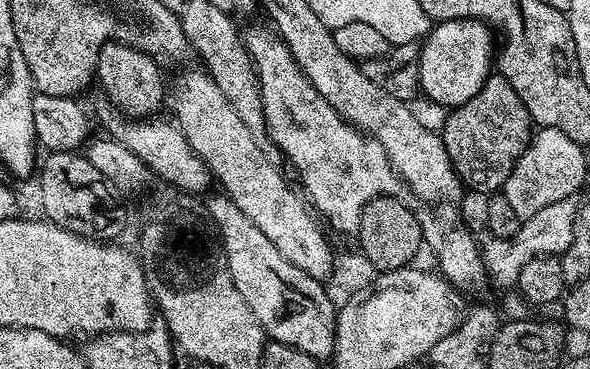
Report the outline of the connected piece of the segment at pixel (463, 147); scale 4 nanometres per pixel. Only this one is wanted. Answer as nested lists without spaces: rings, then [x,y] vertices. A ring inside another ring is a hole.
[[[493,73],[471,101],[446,115],[445,128],[440,128],[439,134],[458,179],[481,197],[500,192],[535,131],[533,118],[527,113],[527,105],[519,101],[519,93],[502,75]]]

